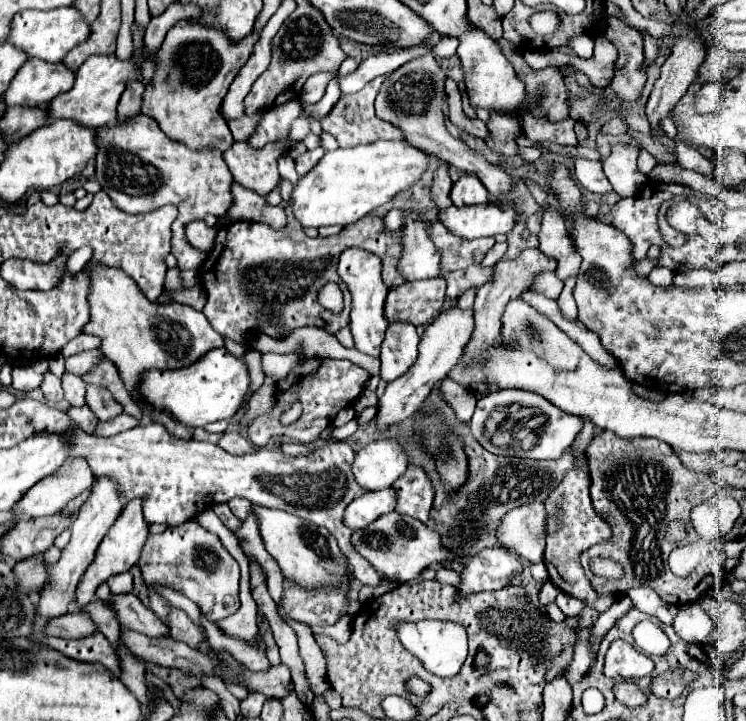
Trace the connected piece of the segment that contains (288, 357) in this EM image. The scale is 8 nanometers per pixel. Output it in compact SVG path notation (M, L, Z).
M262 354L262 372L270 378L284 378L298 360L302 360L298 354Z

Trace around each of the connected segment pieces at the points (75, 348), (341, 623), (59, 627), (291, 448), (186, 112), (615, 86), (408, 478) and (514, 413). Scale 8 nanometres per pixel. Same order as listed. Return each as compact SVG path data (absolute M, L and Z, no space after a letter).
M82 332L82 334L78 334L74 340L70 340L70 342L60 350L60 354L62 354L64 358L68 358L68 356L84 352L84 350L94 350L94 348L98 348L96 336Z
M344 615L341 619L332 626L312 626L314 634L324 634L331 636L338 643L345 644L352 633L353 619L349 615Z
M72 612L60 618L54 618L48 624L46 632L58 638L86 638L96 632L96 624L92 622L88 612Z
M302 443L282 444L281 450L286 456L290 457L295 457L297 455L309 455L313 453L312 449L305 447Z
M180 20L168 30L162 46L148 56L156 64L156 72L144 90L142 114L154 118L170 140L182 142L192 150L228 150L234 138L228 122L220 114L220 106L236 74L248 62L258 36L260 32L254 30L248 38L234 42L220 30Z
M608 18L606 26L602 24L602 30L602 34L606 34L606 38L618 50L616 74L610 88L626 104L632 104L638 100L646 82L646 74L640 72L644 60L644 38L636 28L624 24L618 18Z
M410 466L394 484L396 512L412 516L420 522L428 522L428 512L434 500L434 488L430 478L416 466Z
M498 390L478 400L470 420L474 438L492 454L518 456L534 460L558 460L582 430L582 418L572 416L540 394L526 390Z

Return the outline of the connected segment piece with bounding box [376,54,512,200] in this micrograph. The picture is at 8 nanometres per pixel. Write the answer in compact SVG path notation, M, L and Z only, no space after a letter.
M432 54L408 62L406 66L390 74L382 84L376 96L376 116L404 130L404 136L412 146L428 154L434 154L468 174L476 174L482 180L482 184L488 188L488 192L494 196L494 200L500 200L502 194L508 194L512 190L510 176L500 166L486 162L484 156L468 148L464 142L454 140L444 126L444 116L442 116L442 102L446 98L444 78L446 78L446 72L436 64Z

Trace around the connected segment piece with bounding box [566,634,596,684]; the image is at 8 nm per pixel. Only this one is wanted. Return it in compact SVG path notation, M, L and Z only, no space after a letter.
M590 634L576 644L573 661L566 672L566 677L570 684L579 682L583 674L588 672L588 668L596 662L596 654L592 654L590 644L592 644L592 636Z

